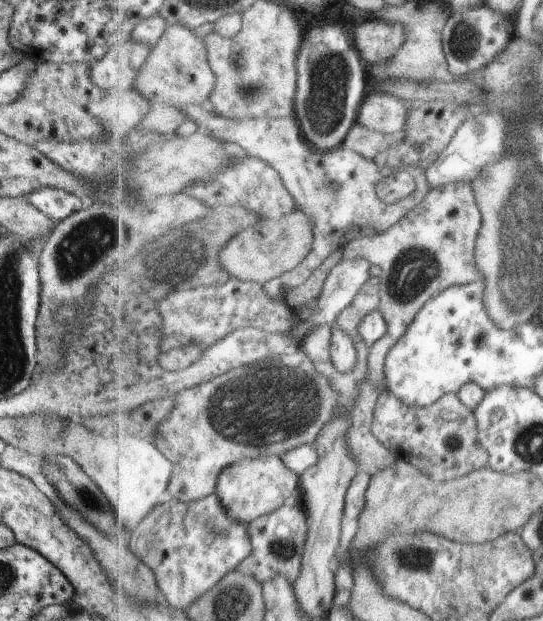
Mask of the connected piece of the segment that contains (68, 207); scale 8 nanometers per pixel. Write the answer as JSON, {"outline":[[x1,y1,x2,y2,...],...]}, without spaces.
{"outline":[[42,187,26,195,27,201,41,210,50,220,61,221,64,217,82,208,83,201,62,189]]}

